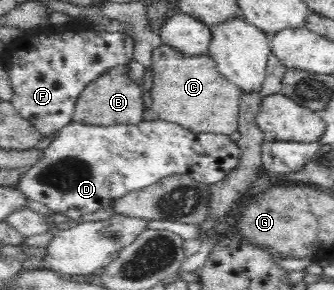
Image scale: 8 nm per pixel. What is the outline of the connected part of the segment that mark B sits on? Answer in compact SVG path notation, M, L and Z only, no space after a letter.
M128 64L111 67L82 91L75 103L73 121L91 126L109 126L116 124L137 124L143 119L144 88L128 75Z

